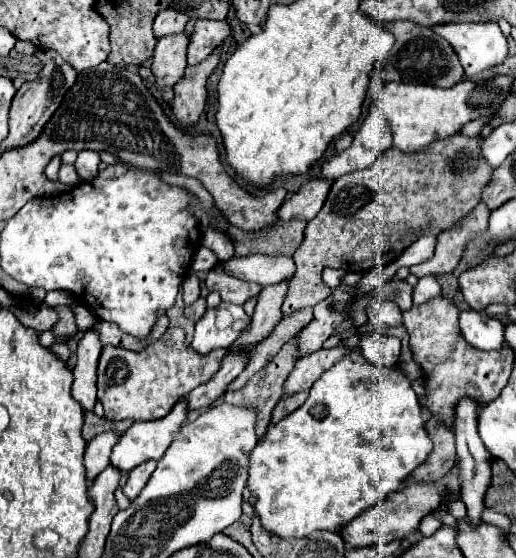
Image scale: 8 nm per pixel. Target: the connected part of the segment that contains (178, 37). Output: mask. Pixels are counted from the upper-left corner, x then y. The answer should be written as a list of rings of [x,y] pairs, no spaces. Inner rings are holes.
[[[179,32],[171,36],[163,36],[155,46],[153,56],[153,74],[157,78],[157,86],[173,86],[177,80],[181,80],[185,68],[187,68],[187,46],[189,46],[189,34]]]

